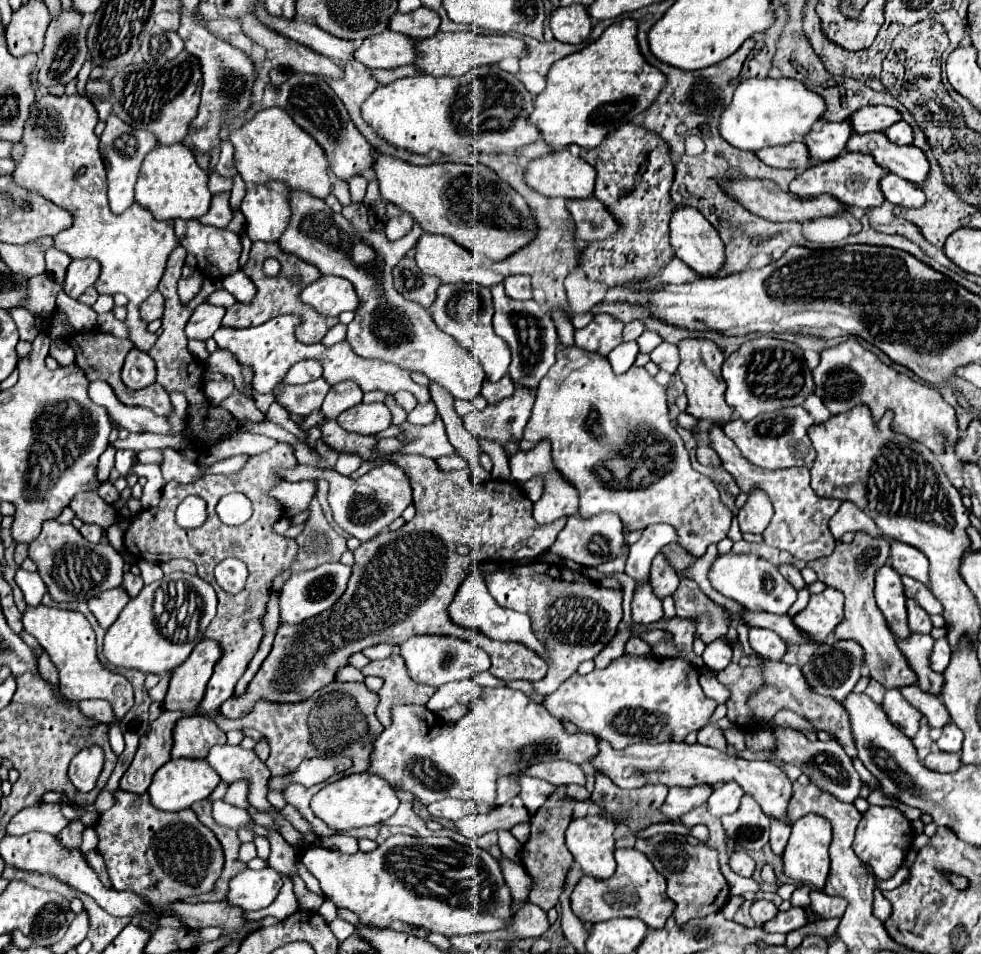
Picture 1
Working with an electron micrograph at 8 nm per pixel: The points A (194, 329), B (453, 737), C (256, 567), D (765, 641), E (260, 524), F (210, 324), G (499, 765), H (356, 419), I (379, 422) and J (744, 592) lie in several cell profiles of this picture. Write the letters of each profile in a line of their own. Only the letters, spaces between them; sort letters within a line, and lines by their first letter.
A F
B G
C E
D
H I
J

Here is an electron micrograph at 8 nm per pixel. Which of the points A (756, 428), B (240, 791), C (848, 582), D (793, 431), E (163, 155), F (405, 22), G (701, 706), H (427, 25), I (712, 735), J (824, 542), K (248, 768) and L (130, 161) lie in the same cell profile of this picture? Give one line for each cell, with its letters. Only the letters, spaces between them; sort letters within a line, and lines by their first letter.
A D
B
C
E
F H
G
I
J
K
L

